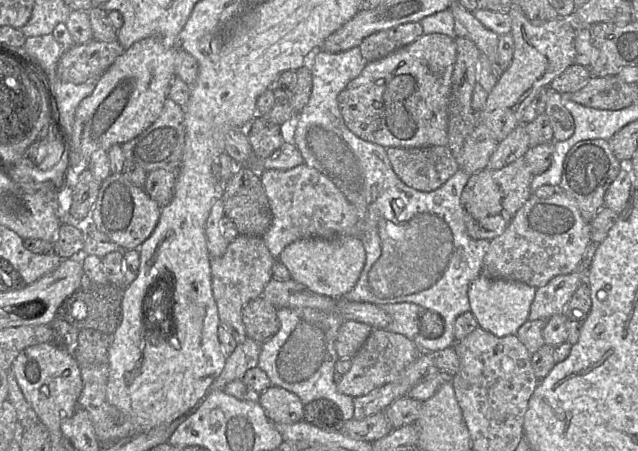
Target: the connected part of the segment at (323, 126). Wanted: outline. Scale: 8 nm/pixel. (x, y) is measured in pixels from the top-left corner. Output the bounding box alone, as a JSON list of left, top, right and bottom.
[291,47,490,353]

